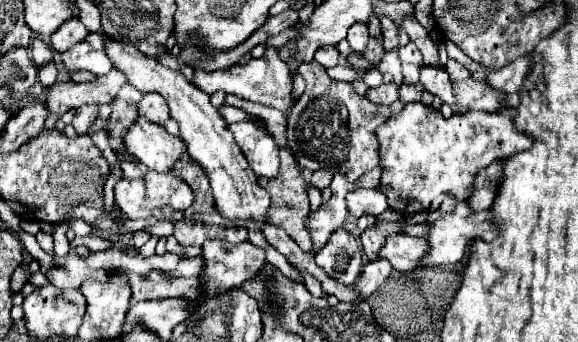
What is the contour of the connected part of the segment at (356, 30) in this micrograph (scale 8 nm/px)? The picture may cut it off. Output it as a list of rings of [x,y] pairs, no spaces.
[[[353,24],[347,32],[347,40],[349,40],[353,52],[363,52],[367,48],[367,42],[369,42],[367,26],[365,24]]]

